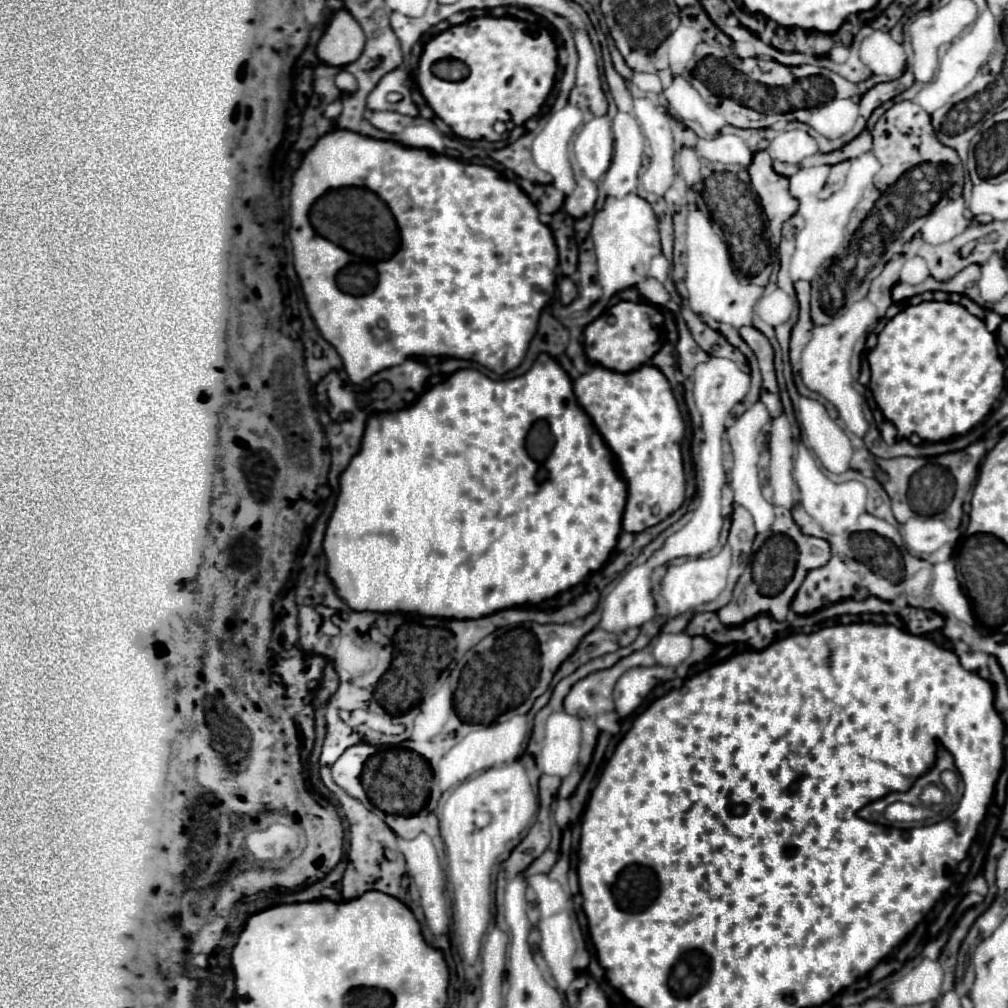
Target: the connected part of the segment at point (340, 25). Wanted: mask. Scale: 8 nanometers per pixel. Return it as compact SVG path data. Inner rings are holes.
M340 10L332 18L324 36L320 38L316 46L316 54L324 64L344 68L360 58L364 50L364 42L366 38L358 22L354 22L350 12Z

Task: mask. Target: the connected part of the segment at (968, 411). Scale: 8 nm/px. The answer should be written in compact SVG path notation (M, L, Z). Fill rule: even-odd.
M920 302L918 306L906 306L902 308L886 326L884 330L878 334L878 344L874 350L868 352L868 364L870 364L870 370L872 370L872 380L870 380L870 390L874 394L874 400L876 404L880 406L882 414L886 416L888 422L892 422L898 430L898 436L900 438L908 438L910 434L918 434L922 440L926 442L942 442L942 440L950 440L950 438L956 438L956 436L962 436L962 434L968 434L990 410L992 410L992 404L998 400L1002 388L1004 388L1004 366L1002 366L1002 360L1000 360L1000 354L996 350L996 338L992 332L986 330L986 324L972 316L964 306L960 304L946 304L946 302Z

